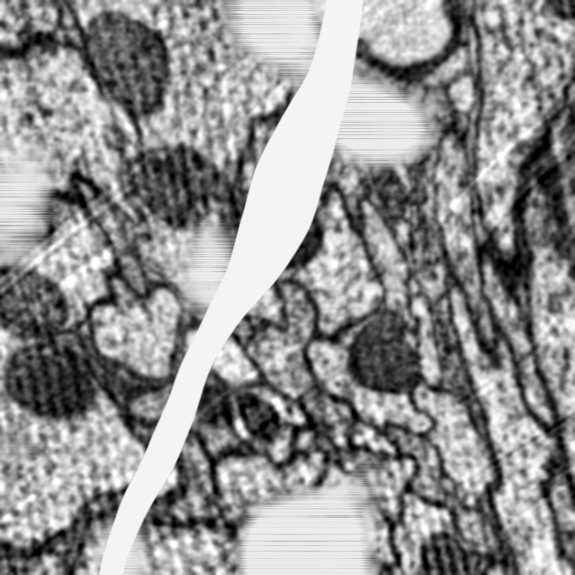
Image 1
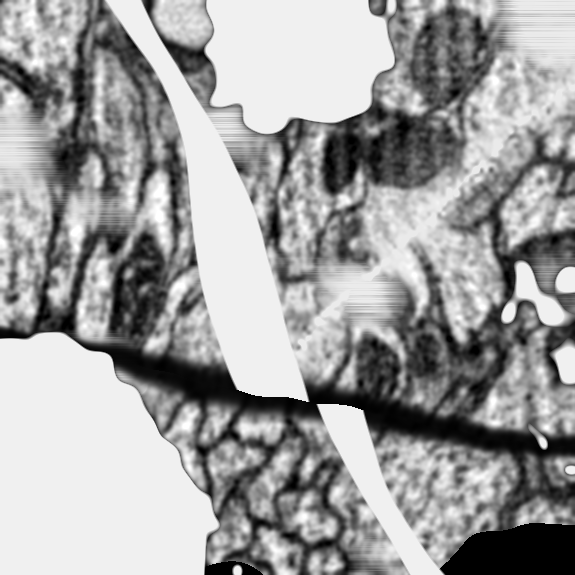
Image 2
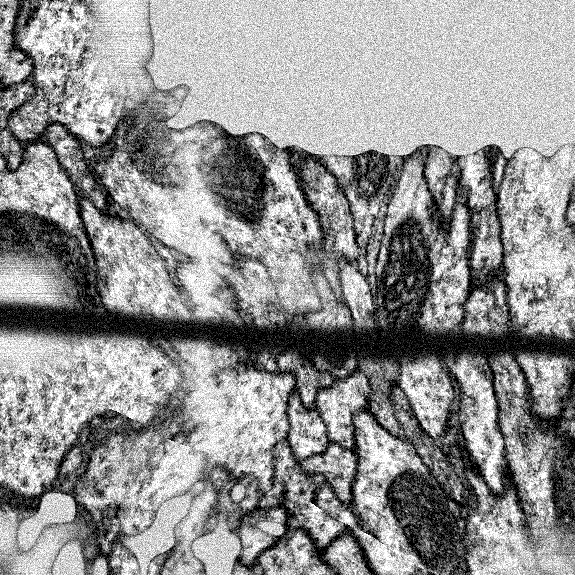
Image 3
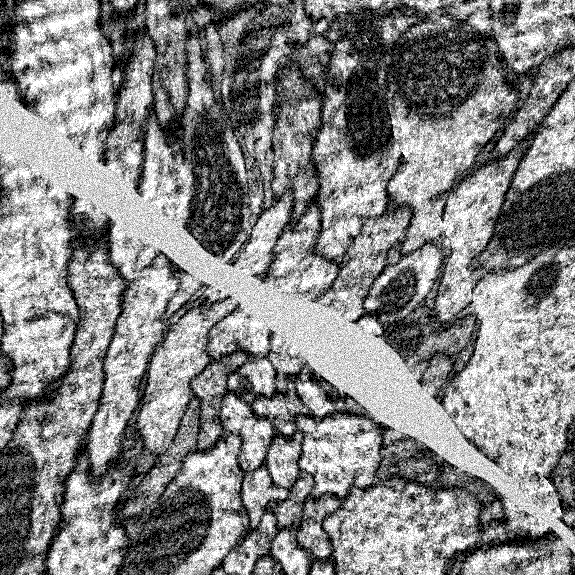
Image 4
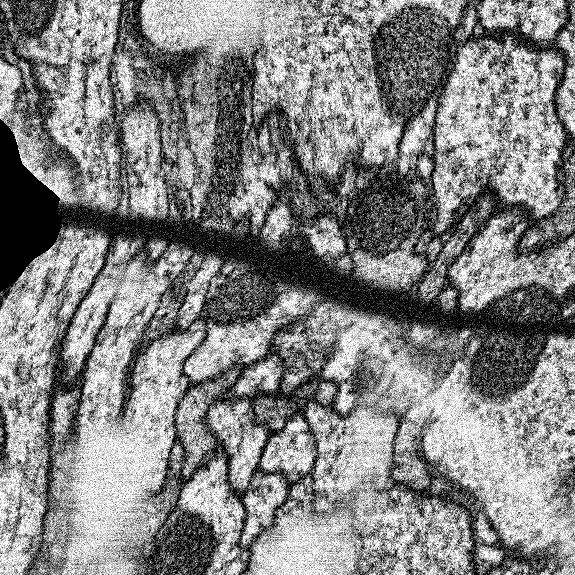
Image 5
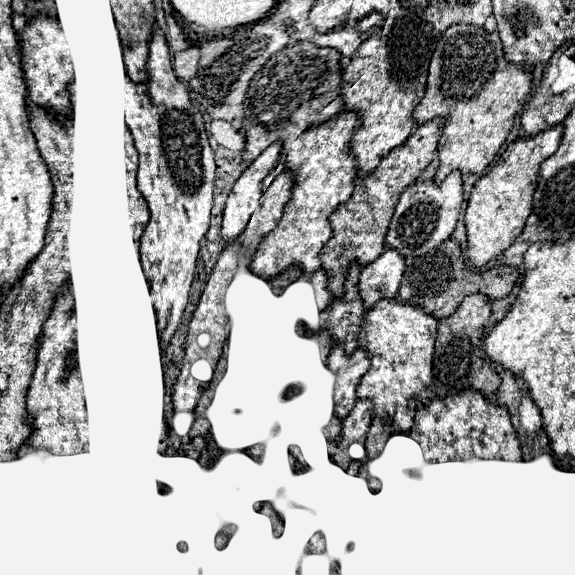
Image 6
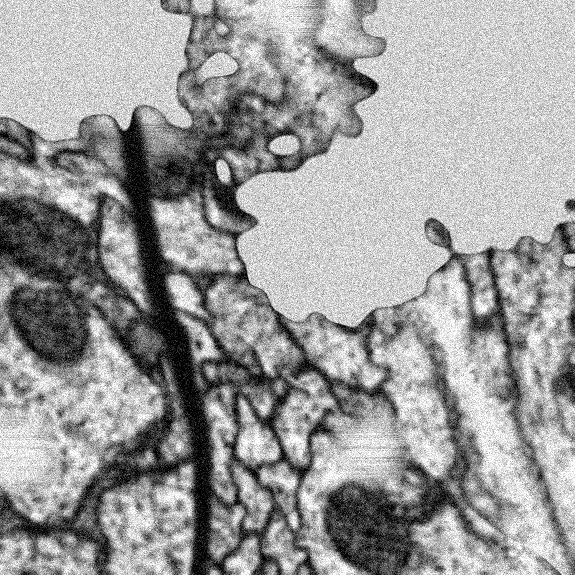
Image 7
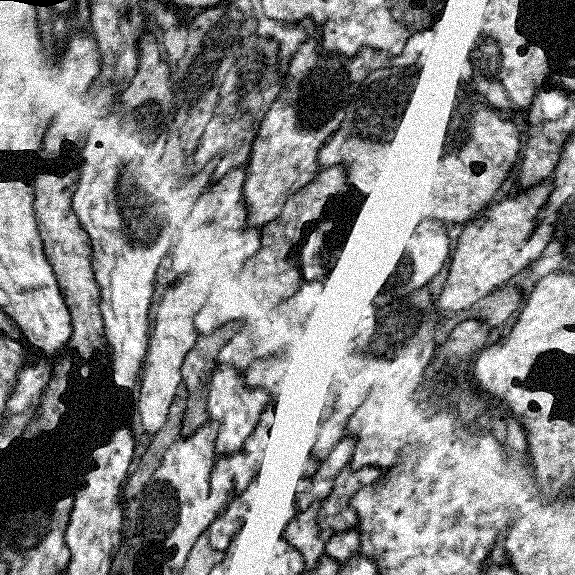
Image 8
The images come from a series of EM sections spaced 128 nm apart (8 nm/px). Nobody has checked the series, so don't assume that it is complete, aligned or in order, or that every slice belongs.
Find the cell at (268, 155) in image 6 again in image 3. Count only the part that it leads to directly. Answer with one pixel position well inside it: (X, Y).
(356, 292)

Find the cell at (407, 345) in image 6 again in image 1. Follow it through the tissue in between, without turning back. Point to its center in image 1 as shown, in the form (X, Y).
(279, 495)

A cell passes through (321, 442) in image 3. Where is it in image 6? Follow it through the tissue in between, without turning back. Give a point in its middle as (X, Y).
(338, 395)

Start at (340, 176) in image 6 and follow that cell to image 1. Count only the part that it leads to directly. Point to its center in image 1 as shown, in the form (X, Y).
(369, 366)

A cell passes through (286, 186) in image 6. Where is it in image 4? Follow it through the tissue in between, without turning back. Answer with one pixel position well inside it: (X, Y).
(182, 356)

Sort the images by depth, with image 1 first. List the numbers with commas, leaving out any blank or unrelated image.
1, 5, 7, 2, 3, 4, 8, 6

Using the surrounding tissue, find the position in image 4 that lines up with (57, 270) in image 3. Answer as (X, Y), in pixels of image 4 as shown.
(521, 231)

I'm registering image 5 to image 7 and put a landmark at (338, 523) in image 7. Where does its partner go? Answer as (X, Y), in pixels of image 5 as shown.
(205, 539)

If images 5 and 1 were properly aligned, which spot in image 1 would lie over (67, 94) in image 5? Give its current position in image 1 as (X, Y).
(531, 69)

